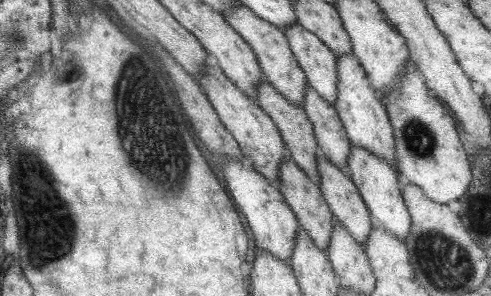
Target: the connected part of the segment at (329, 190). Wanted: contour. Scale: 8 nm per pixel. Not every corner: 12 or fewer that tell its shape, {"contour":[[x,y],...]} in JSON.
{"contour":[[322,153],[319,188],[365,245],[375,221],[352,178]]}

